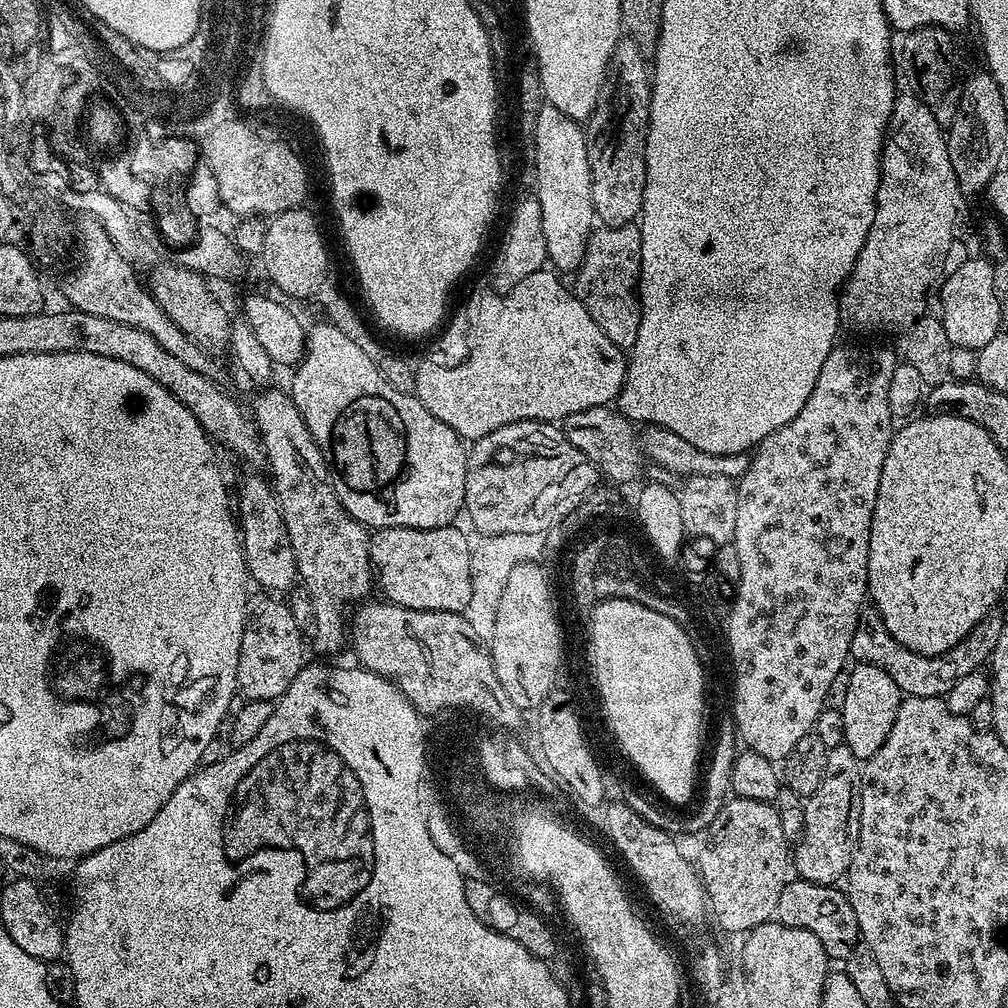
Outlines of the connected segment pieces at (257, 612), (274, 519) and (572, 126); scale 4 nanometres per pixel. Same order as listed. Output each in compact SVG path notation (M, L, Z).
M272 594L260 595L264 596L249 595L244 606L244 629L238 654L236 686L248 701L275 702L304 668L306 636L294 622L294 616L283 599Z
M248 476L240 484L240 508L238 504L238 527L244 546L244 566L249 577L261 584L261 589L272 594L284 594L297 583L298 573L294 546L282 518L276 489L267 479Z
M544 102L538 110L533 146L536 151L534 195L538 206L542 206L542 230L546 230L548 259L553 269L572 274L579 268L586 254L588 238L594 231L596 211L592 205L588 138L577 121L562 114L553 104Z

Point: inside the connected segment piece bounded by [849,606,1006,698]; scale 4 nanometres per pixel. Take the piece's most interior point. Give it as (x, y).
(915, 674)

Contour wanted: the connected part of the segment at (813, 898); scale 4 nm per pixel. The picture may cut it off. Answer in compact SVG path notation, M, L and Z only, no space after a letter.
M799 878L789 879L778 898L778 910L775 919L786 926L810 930L826 950L829 961L843 962L851 952L855 952L861 943L858 918L850 906L847 895L839 892L839 887L831 884L815 884Z

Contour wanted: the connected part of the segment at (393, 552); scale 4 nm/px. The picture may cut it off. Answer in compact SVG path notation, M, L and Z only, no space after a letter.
M456 526L377 528L370 536L378 588L391 603L414 610L463 613L471 596L471 546Z

